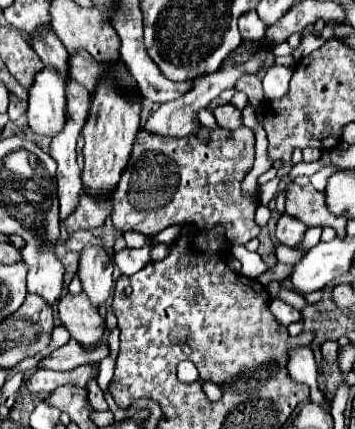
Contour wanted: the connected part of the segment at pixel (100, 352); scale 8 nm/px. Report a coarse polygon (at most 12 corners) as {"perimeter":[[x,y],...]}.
{"perimeter":[[73,338],[39,368],[71,370],[101,362],[109,346],[79,346]]}

